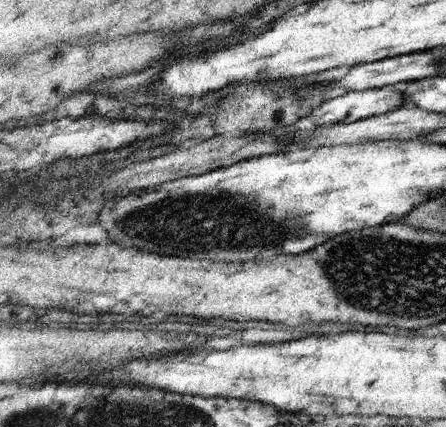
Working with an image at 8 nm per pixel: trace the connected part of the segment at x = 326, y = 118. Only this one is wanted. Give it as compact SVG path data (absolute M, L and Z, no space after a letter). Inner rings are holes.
M399 85L350 90L343 96L324 101L302 120L311 127L328 124L351 124L374 116L396 111L403 105L403 91Z

